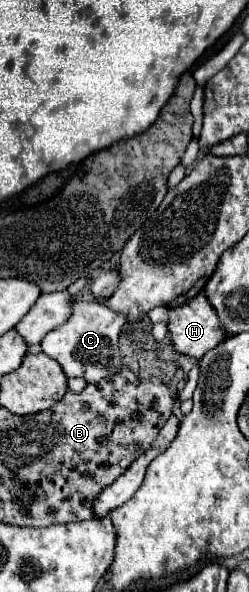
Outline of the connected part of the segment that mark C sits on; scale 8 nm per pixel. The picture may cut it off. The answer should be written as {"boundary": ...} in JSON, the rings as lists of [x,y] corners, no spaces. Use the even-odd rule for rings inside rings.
{"boundary":[[[73,301],[73,315],[67,323],[47,333],[41,341],[45,355],[55,359],[67,377],[81,377],[87,383],[97,383],[107,379],[107,375],[117,373],[123,367],[119,349],[119,331],[125,325],[123,315],[113,313],[103,303],[93,301]]]}

